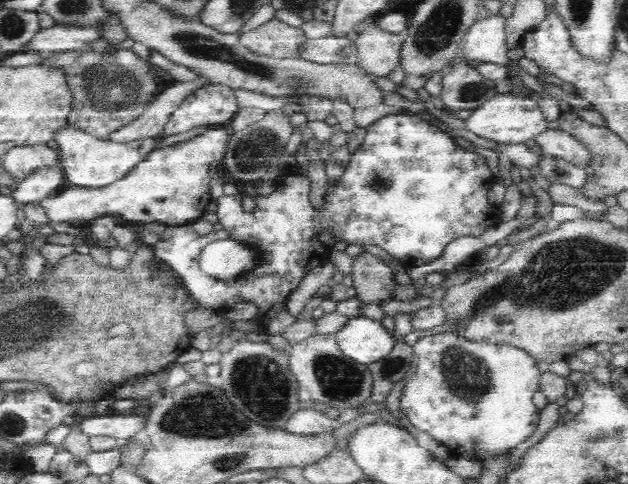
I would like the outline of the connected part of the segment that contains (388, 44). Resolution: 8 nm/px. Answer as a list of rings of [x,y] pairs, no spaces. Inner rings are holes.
[[[376,21],[359,34],[354,43],[357,49],[357,65],[370,76],[390,78],[402,64],[406,32],[388,33],[377,27]]]

